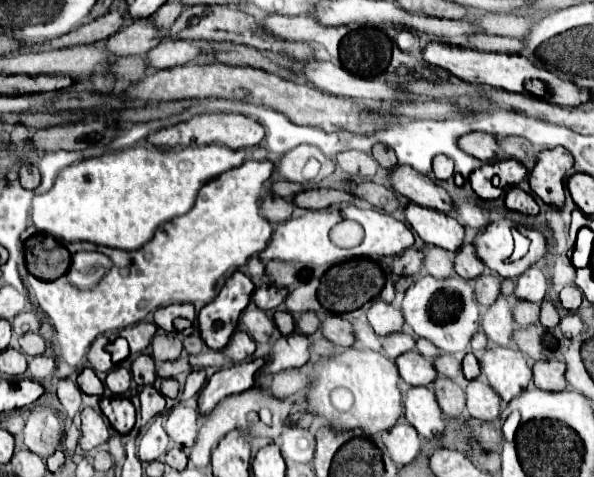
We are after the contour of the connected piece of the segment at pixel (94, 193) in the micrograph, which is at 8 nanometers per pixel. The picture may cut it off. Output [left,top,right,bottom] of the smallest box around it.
[32,145,244,249]

